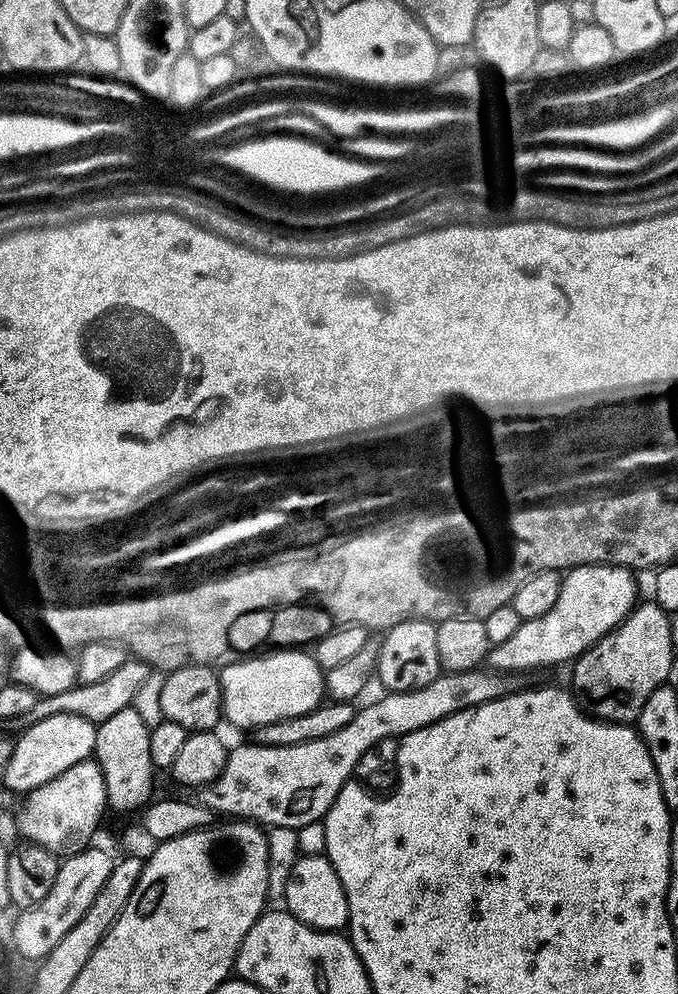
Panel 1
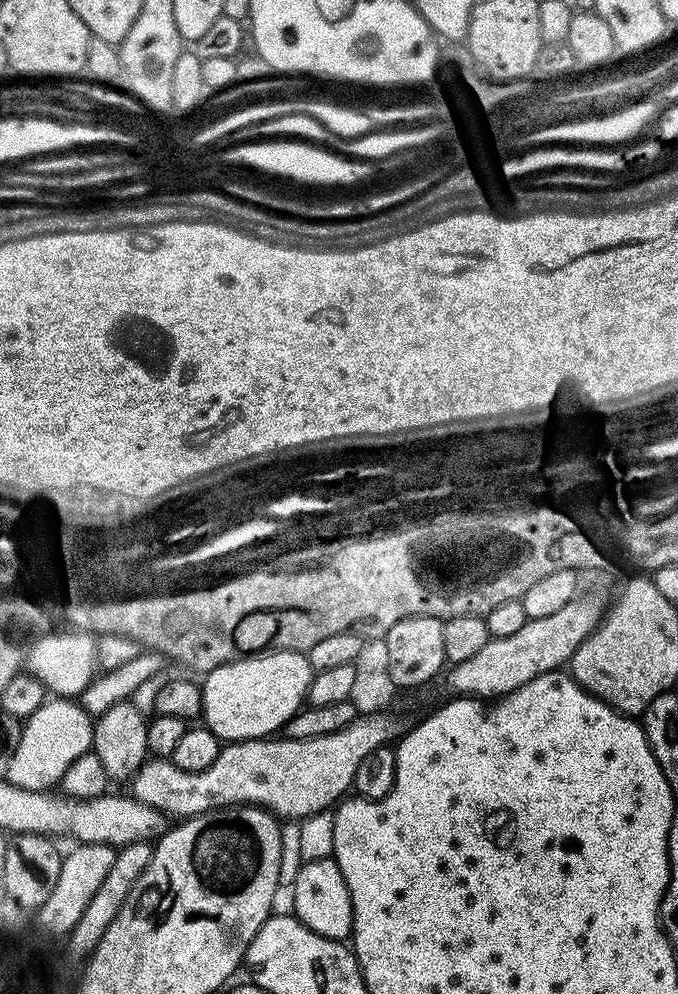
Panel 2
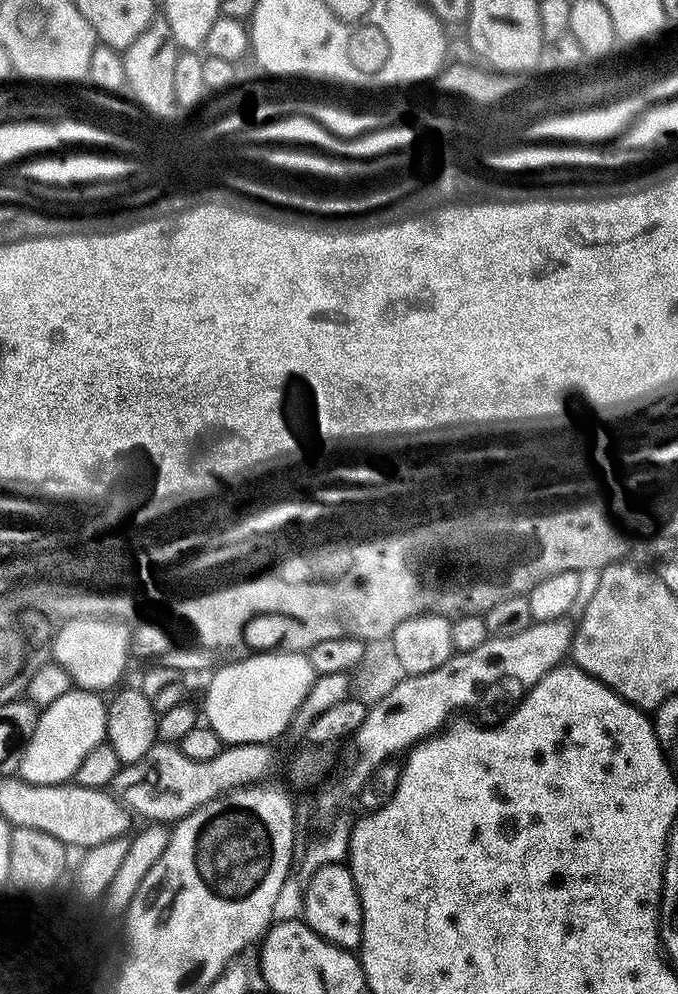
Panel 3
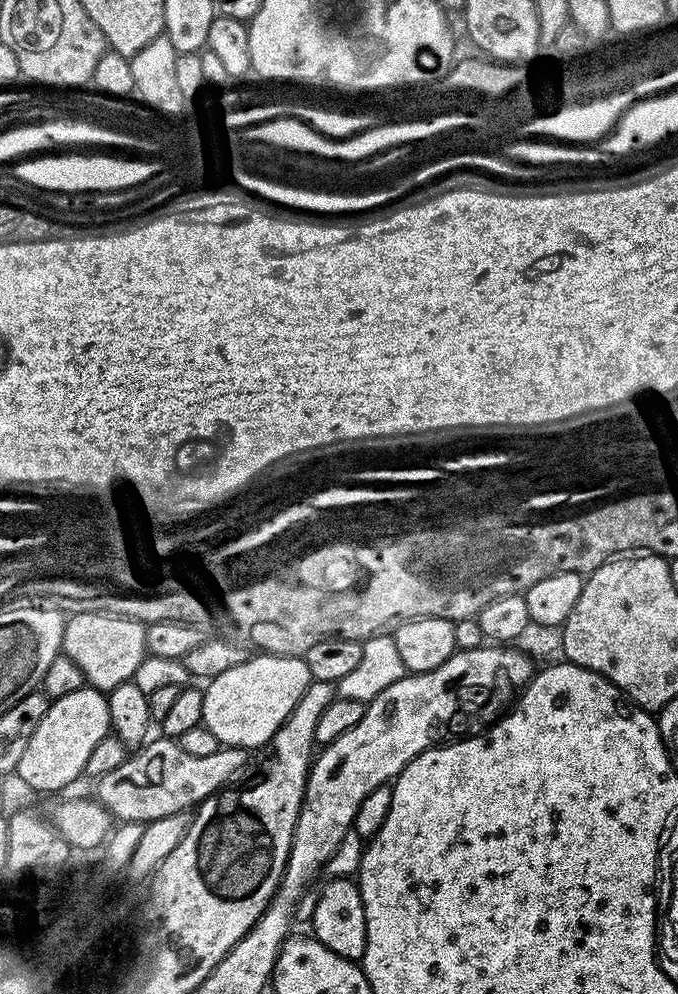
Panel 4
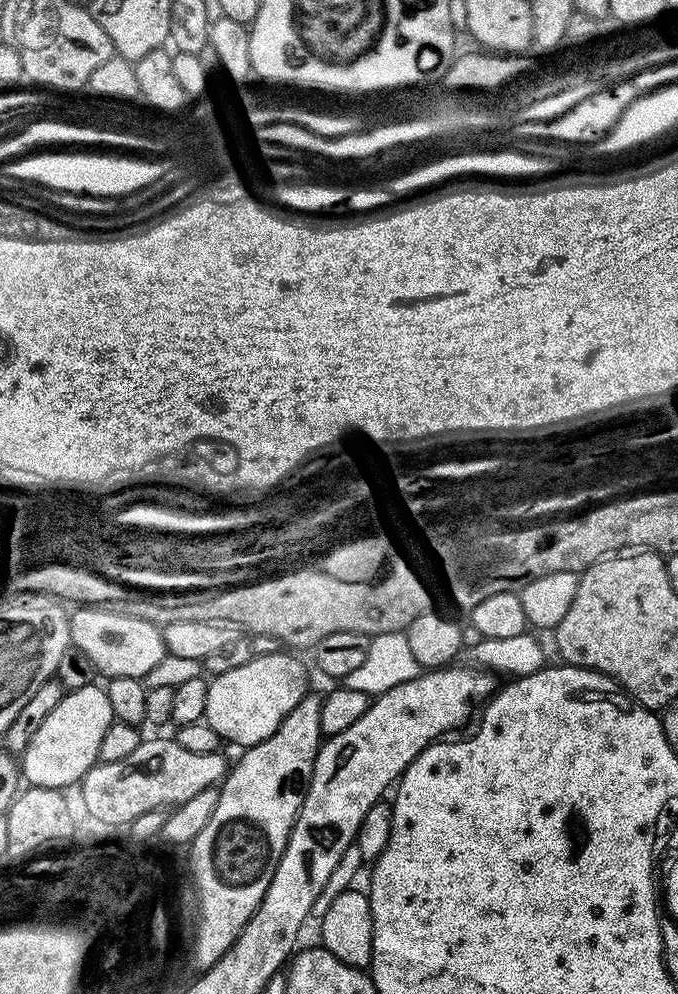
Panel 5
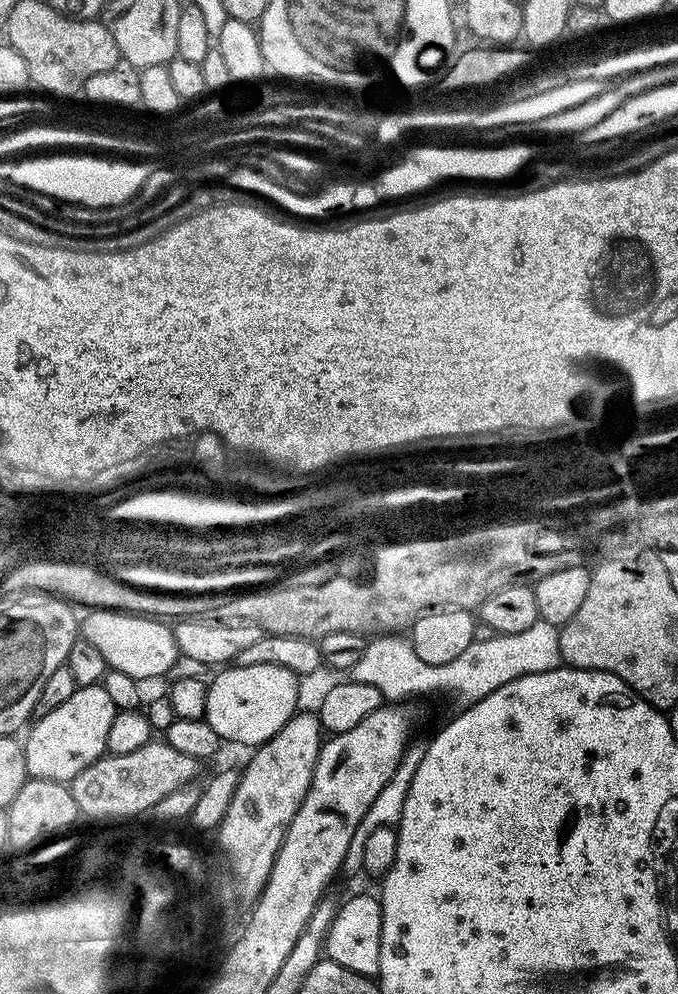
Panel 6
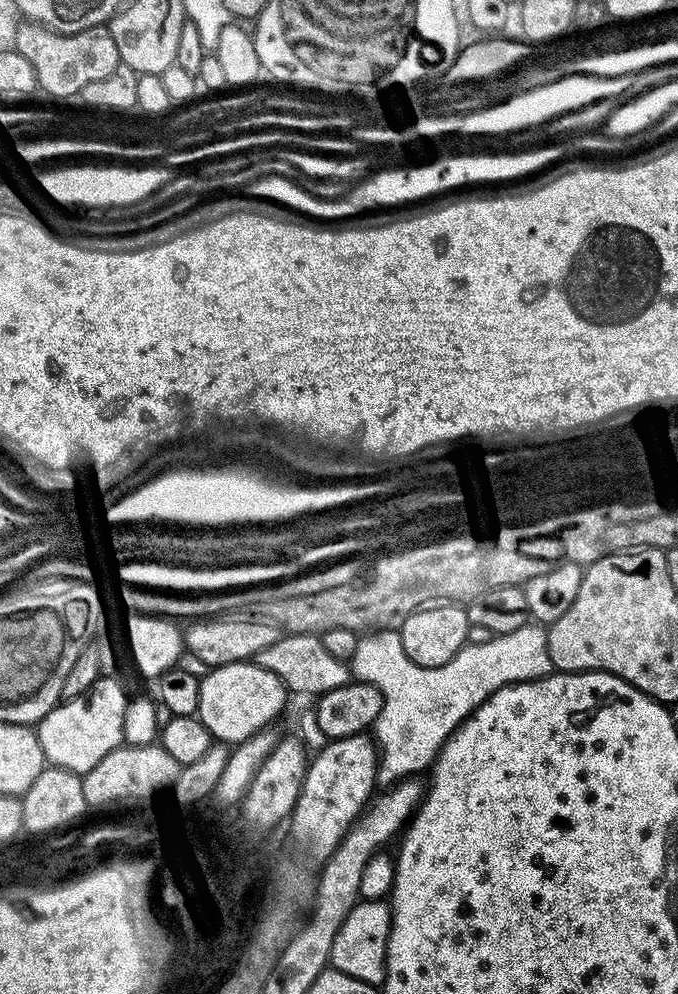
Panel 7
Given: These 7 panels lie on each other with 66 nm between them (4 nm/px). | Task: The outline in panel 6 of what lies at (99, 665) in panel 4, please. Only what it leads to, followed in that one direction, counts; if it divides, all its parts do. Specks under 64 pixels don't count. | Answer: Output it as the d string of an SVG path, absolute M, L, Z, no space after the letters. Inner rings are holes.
M92 610L87 615L82 620L82 636L98 648L111 671L130 674L130 678L145 682L175 669L178 657L175 634L163 619L107 610Z

